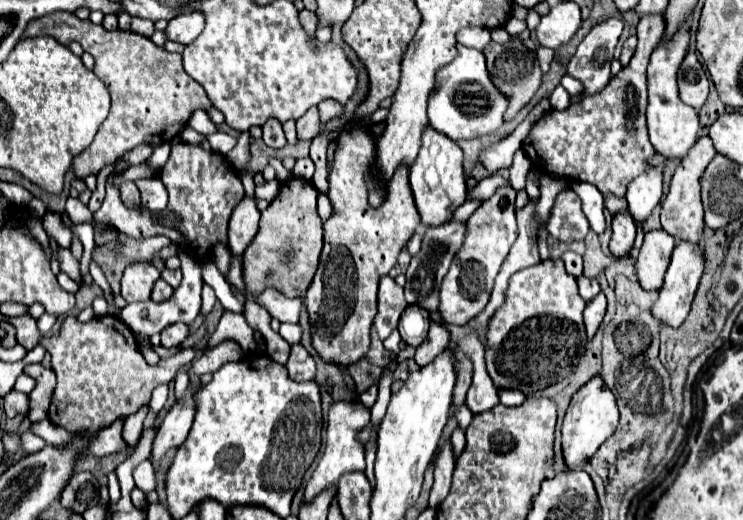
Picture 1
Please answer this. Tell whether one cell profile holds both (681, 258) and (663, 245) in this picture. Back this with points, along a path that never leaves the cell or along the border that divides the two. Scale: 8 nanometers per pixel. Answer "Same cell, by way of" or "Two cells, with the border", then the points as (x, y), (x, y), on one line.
Two cells, with the border (659, 291), (662, 289), (662, 286), (664, 285), (665, 273), (668, 271), (671, 262), (672, 252), (674, 251), (676, 241)

